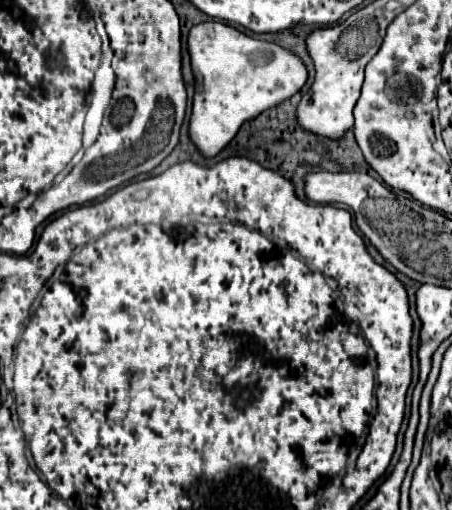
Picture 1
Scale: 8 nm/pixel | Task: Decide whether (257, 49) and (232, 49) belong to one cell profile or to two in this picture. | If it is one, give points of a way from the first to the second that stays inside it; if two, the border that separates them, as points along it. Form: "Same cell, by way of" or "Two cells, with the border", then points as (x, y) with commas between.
Same cell, by way of (245, 41)

